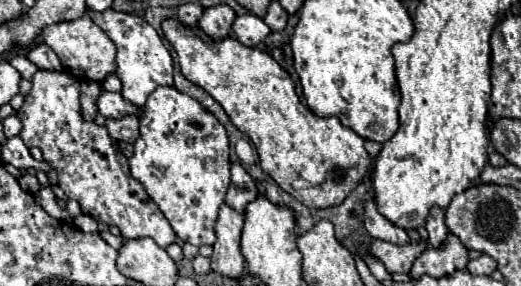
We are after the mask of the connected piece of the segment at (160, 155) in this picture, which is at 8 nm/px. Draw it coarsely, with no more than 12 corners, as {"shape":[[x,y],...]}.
{"shape":[[156,88],[130,172],[176,234],[214,244],[224,126]]}

